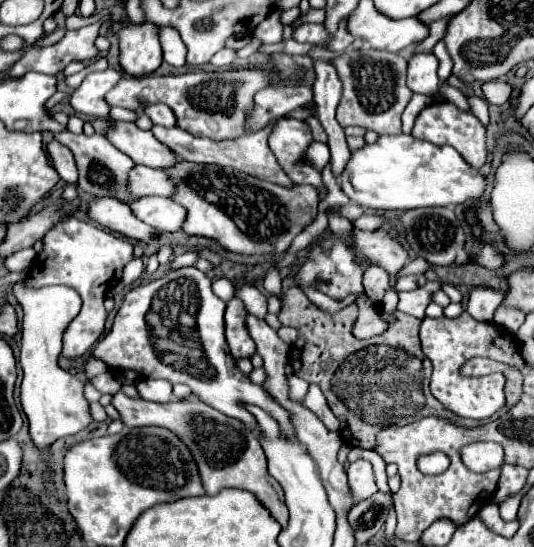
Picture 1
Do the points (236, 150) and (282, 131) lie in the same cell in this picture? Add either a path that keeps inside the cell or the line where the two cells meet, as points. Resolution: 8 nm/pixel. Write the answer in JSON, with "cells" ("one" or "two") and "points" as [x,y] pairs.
{"cells":"two","points":[[276,120],[271,129],[268,144],[281,169],[296,184]]}

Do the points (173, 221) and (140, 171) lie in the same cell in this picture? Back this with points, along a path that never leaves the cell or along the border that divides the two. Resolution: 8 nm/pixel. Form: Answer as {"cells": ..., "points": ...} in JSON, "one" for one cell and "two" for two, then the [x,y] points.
{"cells":"two","points":[[137,199],[146,196],[173,198]]}

